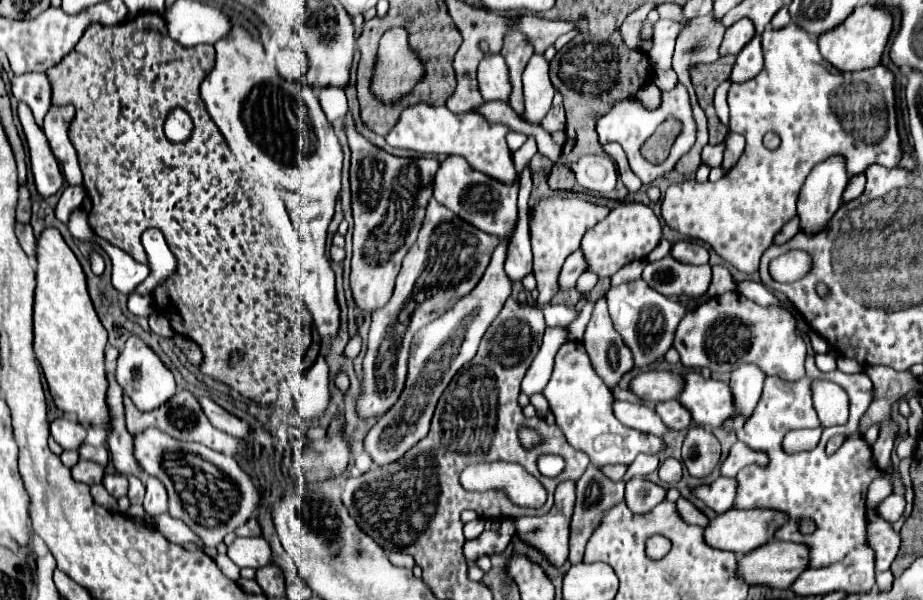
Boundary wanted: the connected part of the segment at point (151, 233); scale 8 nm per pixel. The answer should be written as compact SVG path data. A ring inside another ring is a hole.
M148 228L142 234L142 244L150 262L150 276L136 288L135 292L149 295L162 280L166 280L176 270L176 258L166 246L166 240L158 228Z

